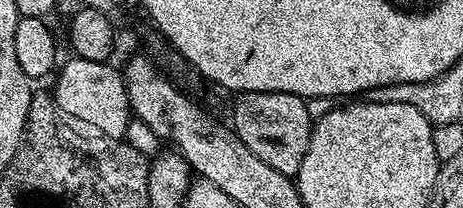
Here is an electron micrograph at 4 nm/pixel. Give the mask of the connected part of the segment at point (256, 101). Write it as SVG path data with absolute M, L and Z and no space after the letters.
M244 91L235 99L238 100L234 103L232 126L240 141L244 141L244 145L248 145L248 149L252 149L252 153L264 161L264 165L272 165L276 173L297 176L304 153L308 153L311 104L300 95L271 91Z

